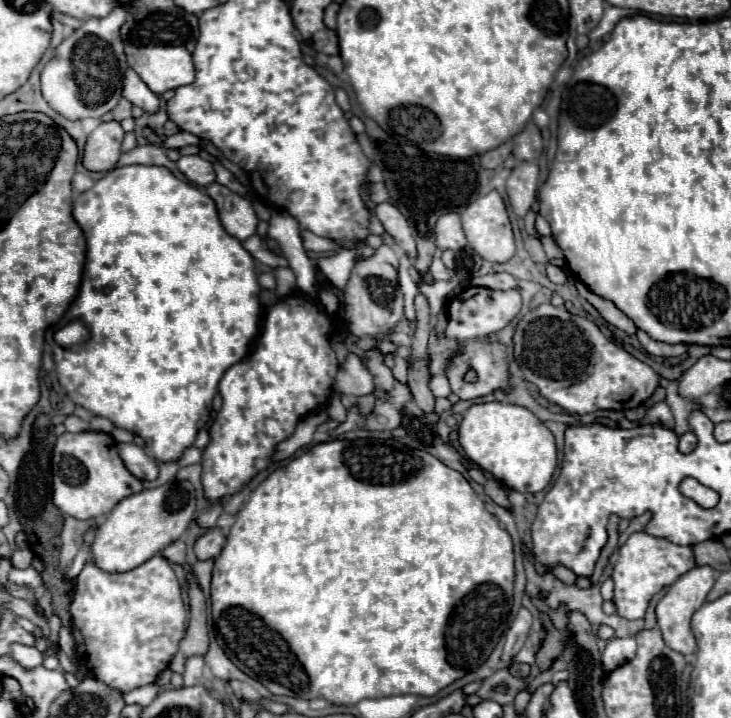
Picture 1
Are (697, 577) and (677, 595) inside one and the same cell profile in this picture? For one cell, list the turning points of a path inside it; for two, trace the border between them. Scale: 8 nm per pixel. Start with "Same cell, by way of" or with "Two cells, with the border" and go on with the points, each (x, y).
Same cell, by way of (686, 586)

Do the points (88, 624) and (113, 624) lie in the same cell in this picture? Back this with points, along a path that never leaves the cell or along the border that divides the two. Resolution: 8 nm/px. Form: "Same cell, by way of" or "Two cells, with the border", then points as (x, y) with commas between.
Same cell, by way of (98, 617)

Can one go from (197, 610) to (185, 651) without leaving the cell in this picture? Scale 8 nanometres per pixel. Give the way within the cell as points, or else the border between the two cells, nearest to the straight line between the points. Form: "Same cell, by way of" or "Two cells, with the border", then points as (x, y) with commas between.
Same cell, by way of (196, 631)

